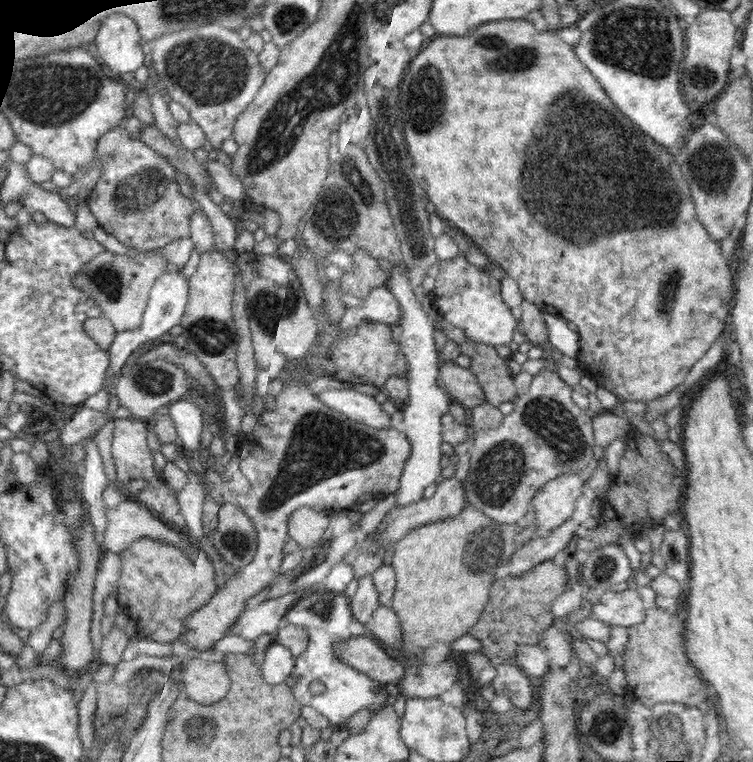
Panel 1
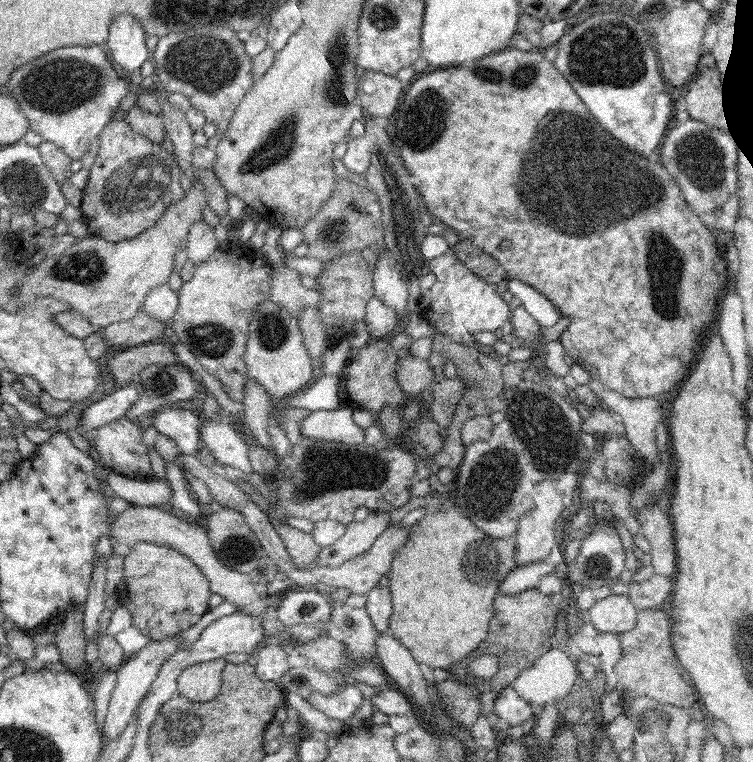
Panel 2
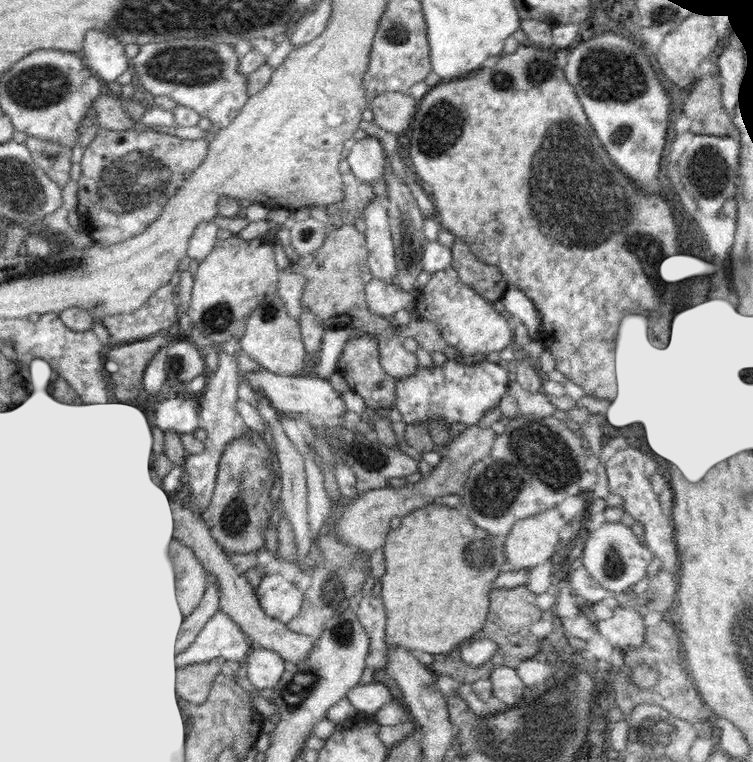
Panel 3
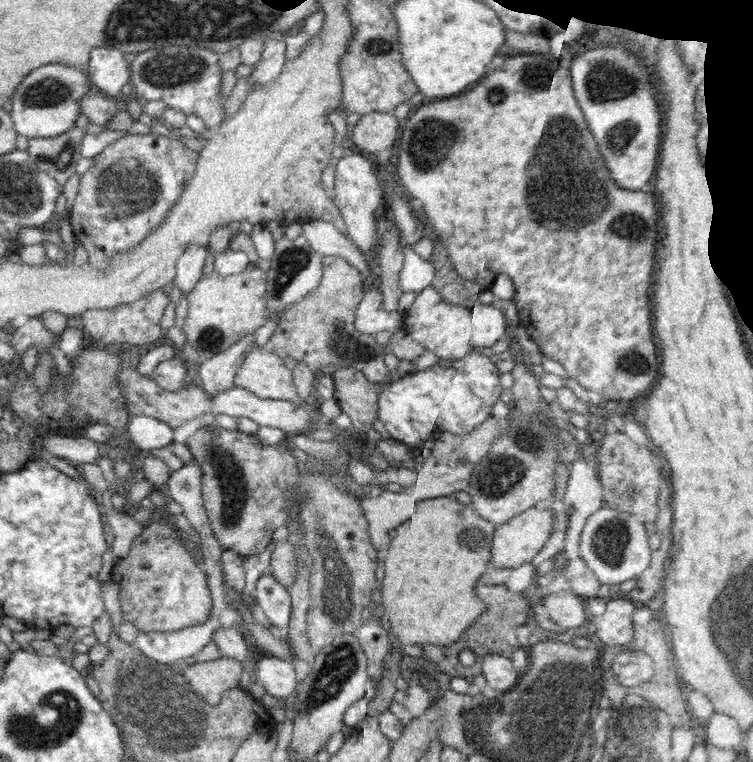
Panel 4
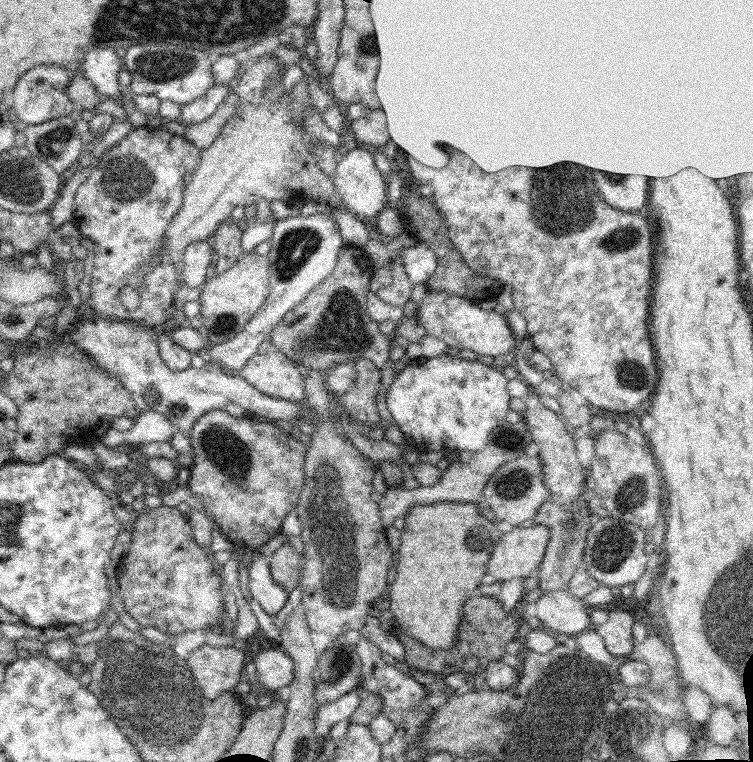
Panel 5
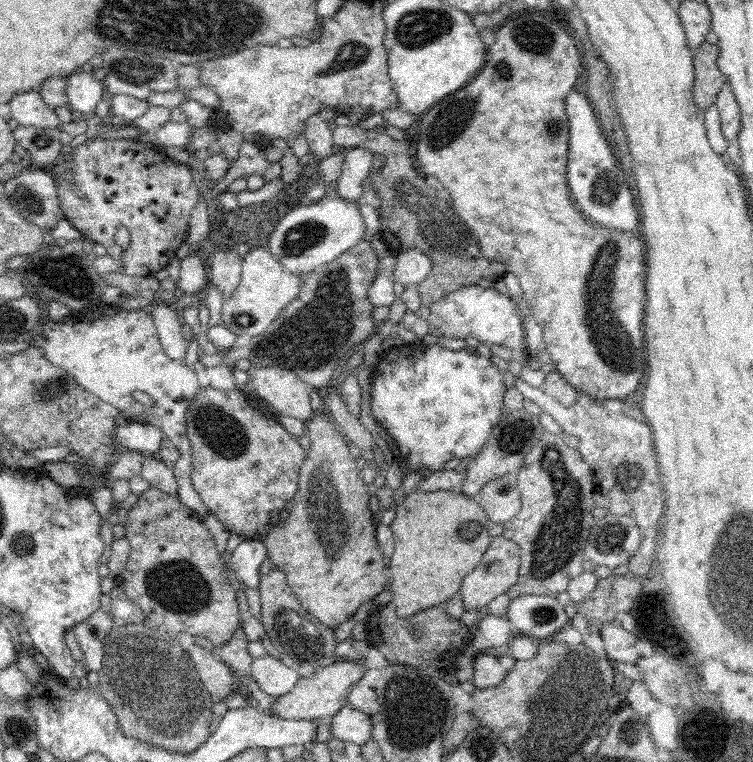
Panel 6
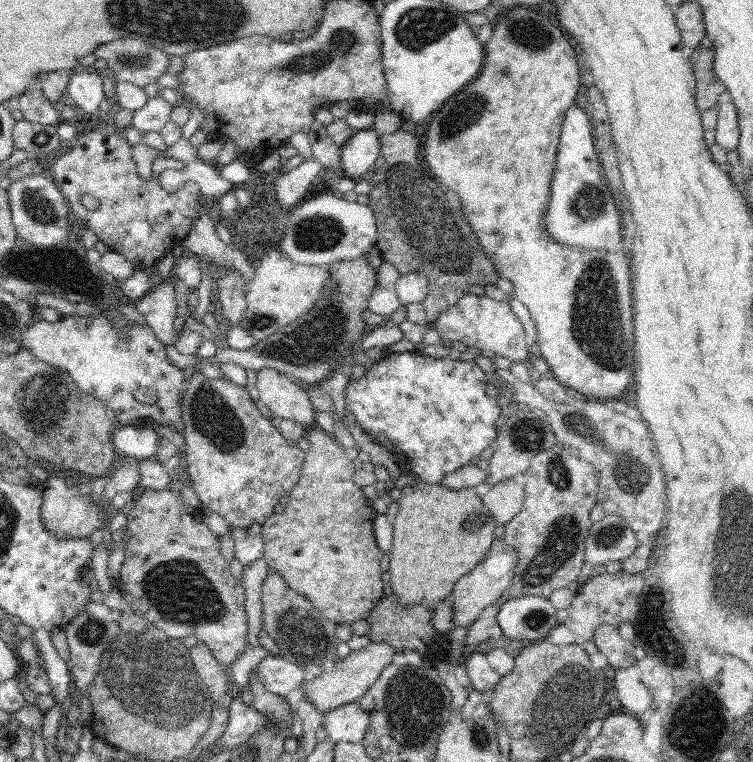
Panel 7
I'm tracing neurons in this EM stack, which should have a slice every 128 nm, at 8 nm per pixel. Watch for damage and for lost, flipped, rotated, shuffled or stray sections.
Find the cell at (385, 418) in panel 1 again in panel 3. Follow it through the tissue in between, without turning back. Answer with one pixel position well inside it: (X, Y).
(302, 394)

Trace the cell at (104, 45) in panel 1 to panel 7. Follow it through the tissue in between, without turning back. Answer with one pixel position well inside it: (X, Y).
(86, 88)

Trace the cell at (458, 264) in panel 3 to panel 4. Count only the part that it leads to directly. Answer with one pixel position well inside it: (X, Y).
(454, 290)

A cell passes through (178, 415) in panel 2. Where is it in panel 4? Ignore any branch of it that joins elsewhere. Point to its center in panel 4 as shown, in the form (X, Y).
(148, 433)

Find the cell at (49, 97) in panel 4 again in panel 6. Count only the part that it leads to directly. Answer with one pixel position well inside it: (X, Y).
(26, 109)

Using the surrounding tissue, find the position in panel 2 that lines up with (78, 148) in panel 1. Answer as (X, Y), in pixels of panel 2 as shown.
(86, 138)

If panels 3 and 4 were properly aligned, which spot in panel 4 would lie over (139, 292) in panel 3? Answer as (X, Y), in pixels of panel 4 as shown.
(128, 302)

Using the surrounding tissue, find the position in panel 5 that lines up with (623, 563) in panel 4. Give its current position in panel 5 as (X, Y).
(623, 570)

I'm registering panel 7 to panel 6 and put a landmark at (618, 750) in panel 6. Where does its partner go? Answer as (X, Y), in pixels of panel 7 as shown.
(613, 751)

